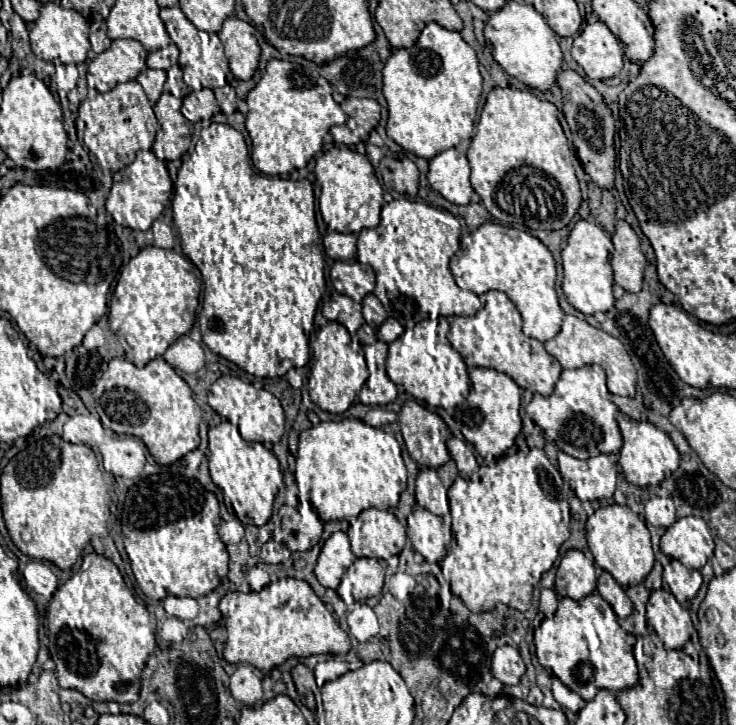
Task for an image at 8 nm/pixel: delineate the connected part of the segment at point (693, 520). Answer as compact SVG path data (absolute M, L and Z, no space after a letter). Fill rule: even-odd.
M698 516L678 518L662 536L660 548L666 556L680 560L686 568L702 568L714 552L714 538L708 524Z

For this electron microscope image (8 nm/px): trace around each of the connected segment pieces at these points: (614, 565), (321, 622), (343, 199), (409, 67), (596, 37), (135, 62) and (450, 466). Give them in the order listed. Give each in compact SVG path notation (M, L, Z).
M612 504L598 508L586 522L586 538L590 552L594 554L594 562L602 570L610 572L620 586L636 586L644 582L654 566L654 552L646 522L628 506Z
M282 578L260 592L228 592L220 600L220 612L228 632L224 660L232 664L248 662L258 670L272 670L292 656L306 658L326 652L346 654L350 650L348 634L304 580Z
M334 146L322 152L314 168L315 181L321 188L318 208L330 230L354 232L364 228L376 228L384 204L384 190L374 174L370 160L348 146Z
M430 22L424 26L420 38L412 48L392 50L392 56L386 60L382 68L382 92L390 112L386 134L404 150L422 158L432 158L438 152L456 146L460 140L472 138L474 134L474 120L476 120L478 100L482 92L476 52L462 40L460 32L446 30L440 24Z
M600 20L586 24L574 38L570 52L592 80L618 76L622 70L622 44Z
M114 40L108 50L90 62L88 74L94 78L98 92L108 92L146 70L146 56L148 52L138 40Z
M448 460L444 466L440 466L440 468L438 468L438 476L440 476L440 480L444 482L444 486L448 488L448 486L458 478L458 468L456 468L454 460Z

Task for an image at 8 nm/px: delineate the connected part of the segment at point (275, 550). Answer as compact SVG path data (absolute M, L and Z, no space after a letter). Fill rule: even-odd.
M268 540L262 548L260 548L260 560L268 562L268 564L280 564L284 560L290 558L290 550L284 544L278 544L274 540Z

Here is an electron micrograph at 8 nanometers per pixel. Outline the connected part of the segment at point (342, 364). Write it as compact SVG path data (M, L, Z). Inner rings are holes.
M328 322L316 336L316 342L312 346L314 354L314 366L312 374L308 378L308 392L314 404L318 404L322 410L330 414L342 414L358 396L362 384L368 378L366 362L361 344L353 344L351 334L336 322Z

